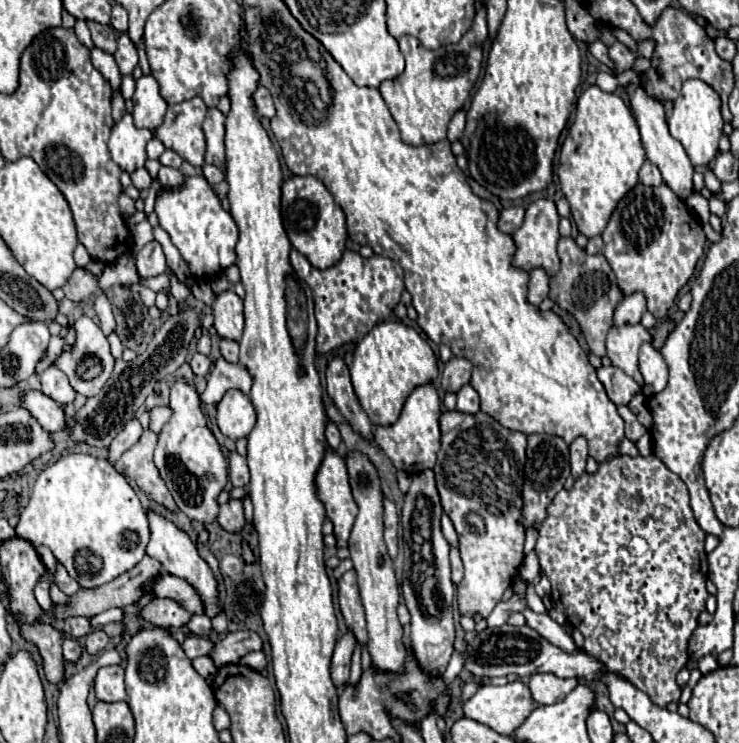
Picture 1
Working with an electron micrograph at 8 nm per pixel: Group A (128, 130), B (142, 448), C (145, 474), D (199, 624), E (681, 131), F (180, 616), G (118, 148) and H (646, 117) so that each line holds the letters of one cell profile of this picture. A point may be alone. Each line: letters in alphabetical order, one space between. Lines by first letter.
A G
B C
D
E
F
H

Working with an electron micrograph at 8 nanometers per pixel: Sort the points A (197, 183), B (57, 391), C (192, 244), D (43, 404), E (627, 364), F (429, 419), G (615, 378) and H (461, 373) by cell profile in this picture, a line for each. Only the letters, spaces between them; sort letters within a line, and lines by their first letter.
A C
B
D
E
F
G
H

